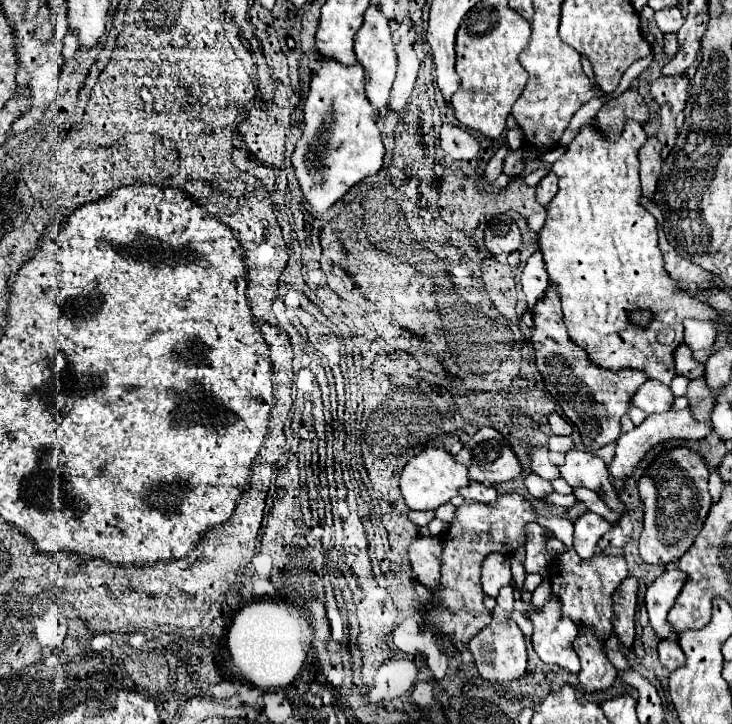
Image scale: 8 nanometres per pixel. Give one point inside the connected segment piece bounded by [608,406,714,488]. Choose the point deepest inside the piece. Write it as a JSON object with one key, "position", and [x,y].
{"position":[656,428]}

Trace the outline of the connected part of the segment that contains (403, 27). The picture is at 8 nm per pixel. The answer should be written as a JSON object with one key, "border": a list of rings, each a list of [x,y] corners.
{"border":[[[406,16],[400,22],[398,30],[394,32],[394,46],[398,52],[398,74],[396,74],[396,80],[392,86],[388,108],[396,110],[396,112],[400,112],[406,106],[406,100],[412,92],[416,72],[418,72],[418,58],[416,58],[412,42],[408,38],[410,28],[412,28],[412,20],[410,20],[410,16]]]}

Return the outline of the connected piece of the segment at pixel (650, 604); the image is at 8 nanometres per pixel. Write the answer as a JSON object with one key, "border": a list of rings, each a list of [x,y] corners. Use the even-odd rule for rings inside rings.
{"border":[[[678,568],[666,570],[658,576],[646,590],[646,610],[650,616],[650,626],[654,628],[660,640],[668,640],[674,634],[674,628],[668,620],[668,612],[672,610],[680,590],[684,584],[684,574]]]}

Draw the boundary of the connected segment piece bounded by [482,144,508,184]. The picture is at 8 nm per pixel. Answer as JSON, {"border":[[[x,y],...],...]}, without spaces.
{"border":[[[504,144],[504,146],[488,160],[488,164],[486,164],[486,168],[484,168],[484,176],[482,176],[484,184],[494,184],[496,178],[502,174],[502,162],[504,162],[506,154],[508,154],[508,146]]]}

